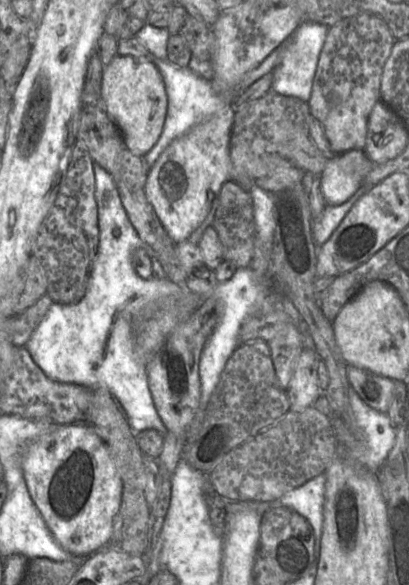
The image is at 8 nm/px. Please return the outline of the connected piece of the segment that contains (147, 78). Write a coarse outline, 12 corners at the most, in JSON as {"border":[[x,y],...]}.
{"border":[[116,55],[101,96],[125,147],[158,141],[167,93],[147,57]]}

